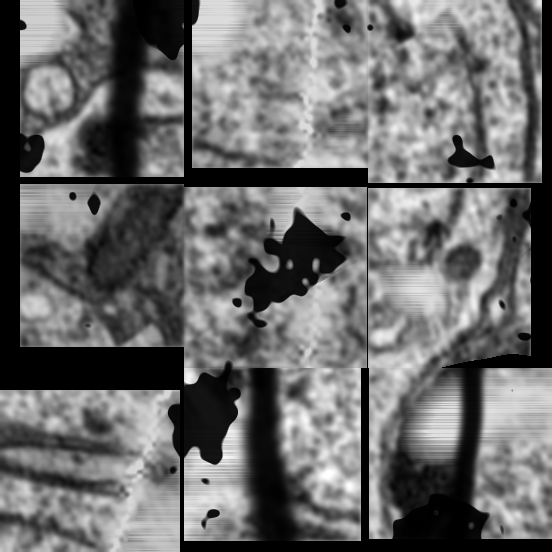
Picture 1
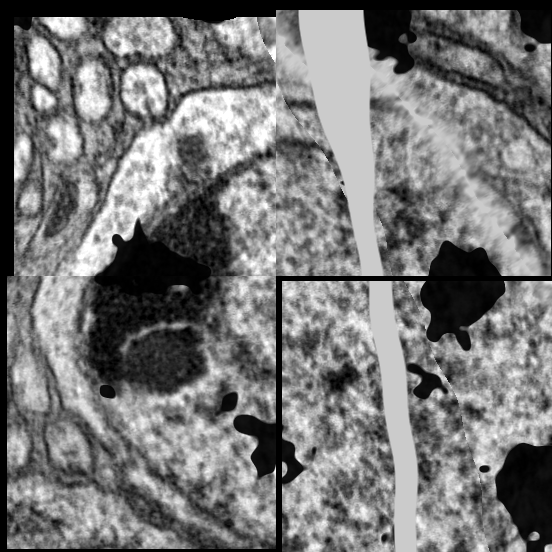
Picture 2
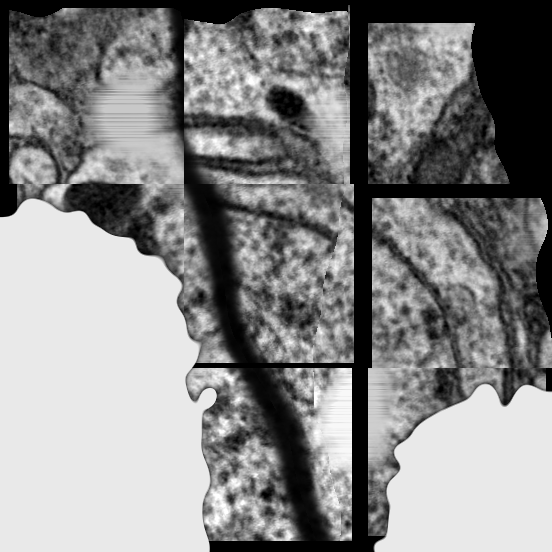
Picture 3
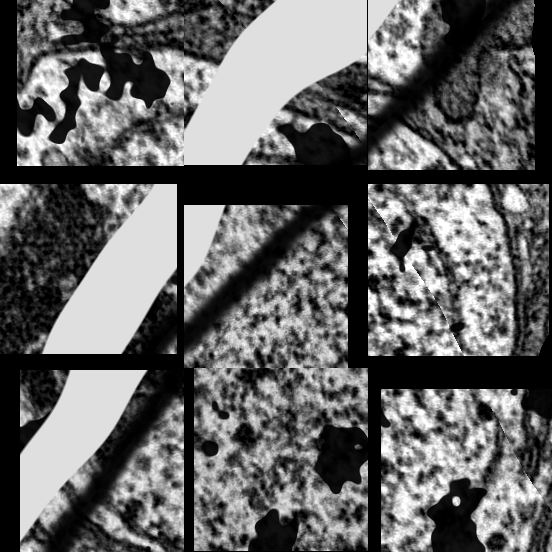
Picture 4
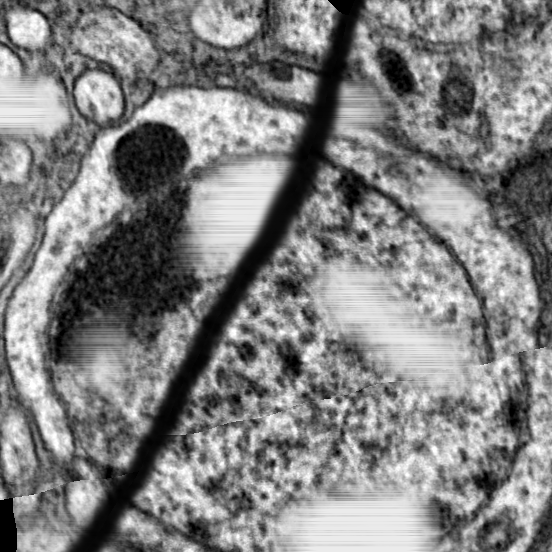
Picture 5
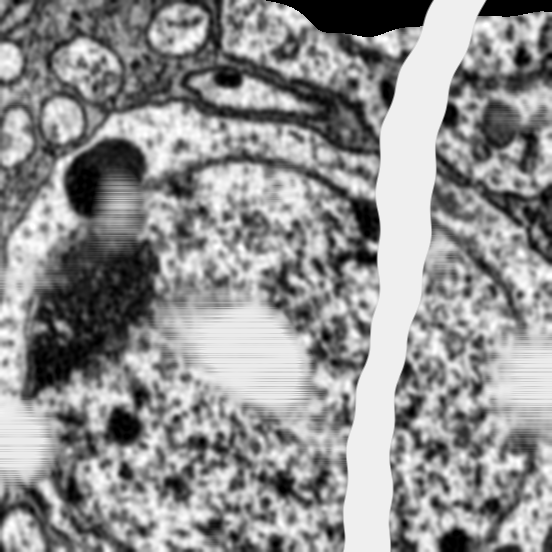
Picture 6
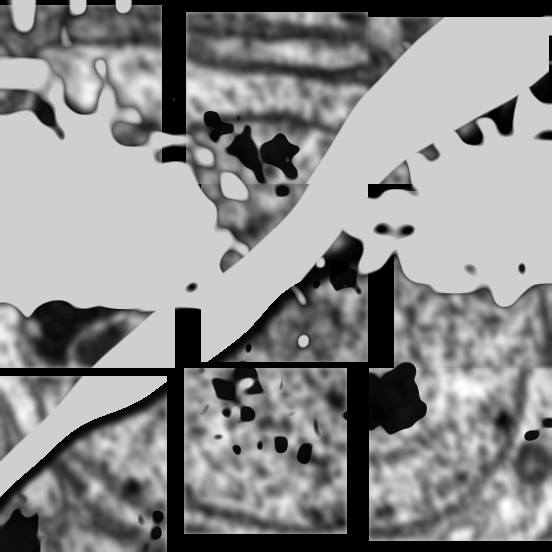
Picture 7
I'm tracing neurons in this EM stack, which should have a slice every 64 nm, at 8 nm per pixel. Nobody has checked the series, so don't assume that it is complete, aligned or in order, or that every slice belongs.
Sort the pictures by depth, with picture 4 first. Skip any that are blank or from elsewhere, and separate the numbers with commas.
4, 2, 1, 7, 3, 5, 6

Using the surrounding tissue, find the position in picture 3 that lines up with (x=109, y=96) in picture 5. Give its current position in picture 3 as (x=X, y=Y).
(x=41, y=169)

